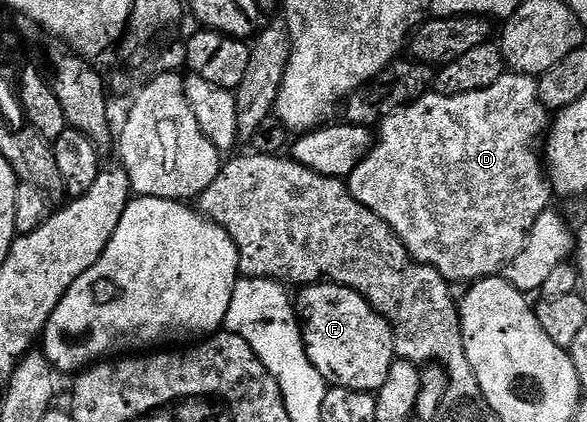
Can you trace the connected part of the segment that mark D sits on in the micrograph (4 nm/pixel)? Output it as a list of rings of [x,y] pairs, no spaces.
[[[515,71],[505,72],[504,76],[499,77],[493,85],[487,85],[485,89],[469,89],[467,91],[456,91],[453,92],[453,97],[447,97],[444,93],[434,93],[435,91],[428,91],[423,95],[417,96],[415,99],[412,99],[412,102],[409,105],[404,105],[401,109],[396,109],[392,114],[385,116],[383,120],[380,121],[378,125],[378,140],[373,144],[372,150],[368,152],[368,156],[361,161],[359,167],[352,172],[352,176],[347,178],[346,184],[348,190],[354,195],[354,199],[358,203],[362,203],[370,211],[374,211],[379,217],[384,220],[391,229],[398,235],[398,239],[402,239],[402,243],[410,251],[410,255],[416,261],[420,261],[423,265],[429,265],[434,267],[439,271],[439,273],[444,276],[445,281],[449,283],[455,283],[455,281],[468,281],[467,283],[475,283],[485,277],[491,277],[493,275],[499,274],[501,270],[505,268],[509,263],[516,259],[520,253],[523,251],[523,247],[528,243],[528,238],[531,235],[532,228],[535,225],[535,221],[539,219],[539,216],[543,212],[546,212],[550,209],[552,197],[554,198],[554,190],[548,180],[548,174],[546,172],[545,162],[542,160],[541,154],[538,152],[538,145],[536,149],[536,140],[543,138],[545,136],[546,130],[550,125],[550,113],[549,110],[545,109],[544,105],[540,101],[540,96],[538,95],[538,81],[535,76],[518,73]]]

